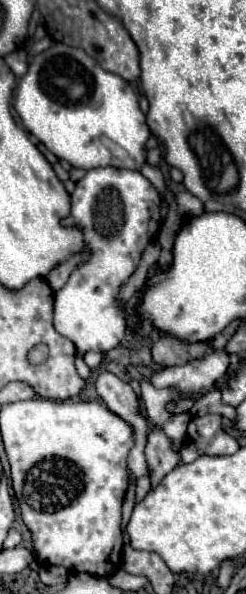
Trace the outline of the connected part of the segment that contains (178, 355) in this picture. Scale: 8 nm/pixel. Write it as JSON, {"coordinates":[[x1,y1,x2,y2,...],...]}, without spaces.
{"coordinates":[[155,330,151,332,151,340,153,362,159,366,183,366,185,362,193,362,193,358,205,358,205,354,209,354,205,344,183,344]]}

